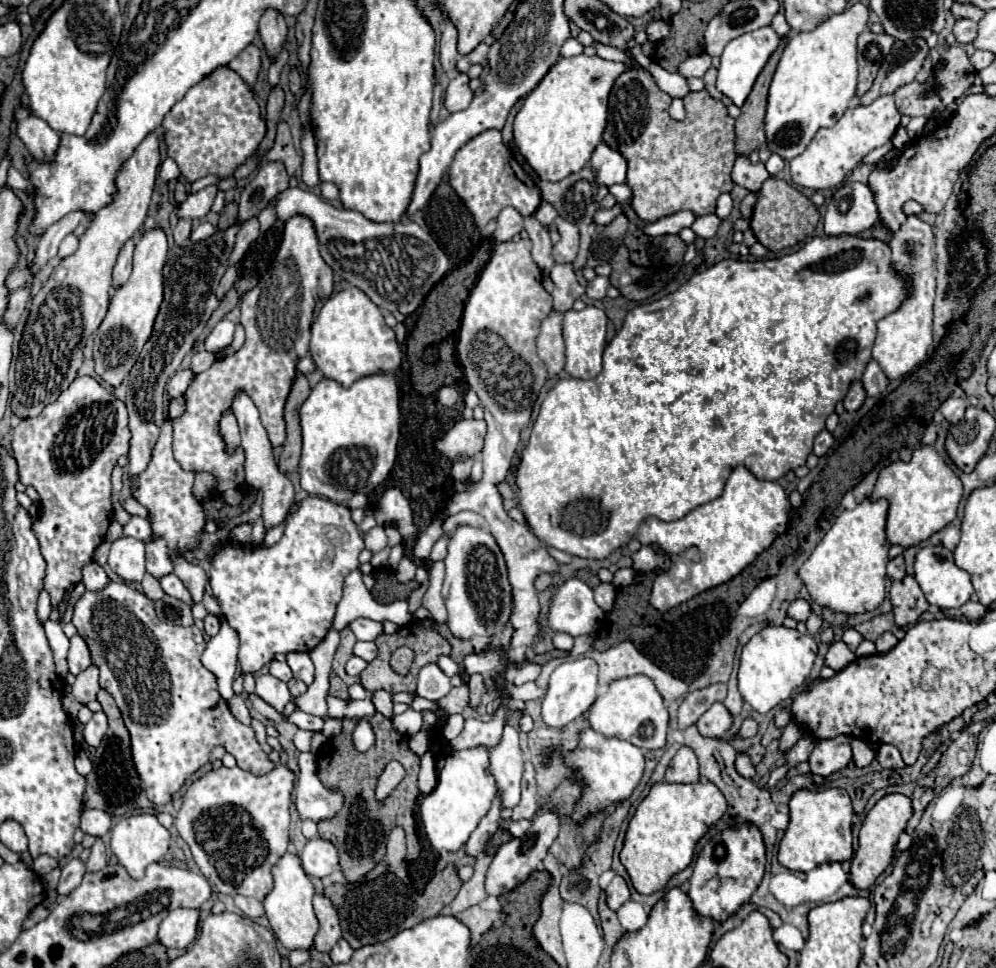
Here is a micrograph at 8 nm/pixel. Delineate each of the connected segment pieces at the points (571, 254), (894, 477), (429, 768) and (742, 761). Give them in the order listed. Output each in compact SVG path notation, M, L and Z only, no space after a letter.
M561 217L555 219L555 225L559 229L561 239L559 239L559 243L553 245L553 261L555 263L573 263L577 257L577 251L579 251L579 229Z
M915 447L913 459L909 463L897 461L881 469L869 501L887 499L889 503L885 523L889 545L915 547L955 519L961 495L963 485L941 459L941 455L933 447Z
M421 759L421 771L419 771L419 791L423 795L429 795L437 785L437 773L433 767L433 759Z
M739 753L737 755L737 771L743 777L747 777L747 779L753 779L755 777L755 767L751 765L751 761L749 761L749 757L745 753Z

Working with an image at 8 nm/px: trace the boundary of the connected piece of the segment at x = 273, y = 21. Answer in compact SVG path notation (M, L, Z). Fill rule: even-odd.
M273 9L265 11L265 15L261 17L261 23L259 23L259 35L261 35L261 41L265 45L269 59L275 61L277 53L285 45L285 35L287 35L287 25L285 25L283 15Z

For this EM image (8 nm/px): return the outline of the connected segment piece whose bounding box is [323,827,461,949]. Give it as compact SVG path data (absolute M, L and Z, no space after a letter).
M395 827L387 839L387 857L373 871L369 871L359 883L329 885L323 889L323 895L331 899L339 913L343 939L349 941L353 949L359 949L377 941L387 941L395 937L399 931L411 929L417 923L439 915L439 911L445 905L449 905L453 897L459 893L459 887L461 881L457 877L457 869L447 867L435 875L435 881L431 881L421 895L417 895L407 873L405 833L401 827Z

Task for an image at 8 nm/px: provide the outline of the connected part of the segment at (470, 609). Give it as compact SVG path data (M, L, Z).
M459 527L445 557L445 583L441 589L447 607L447 627L457 639L471 639L475 635L501 635L513 611L511 583L501 549L491 533L477 527Z

